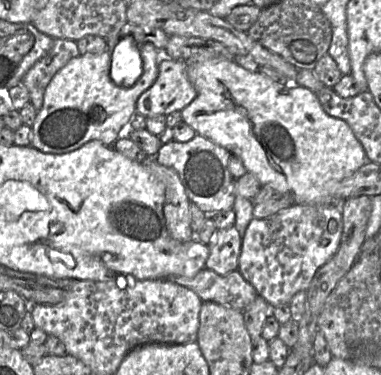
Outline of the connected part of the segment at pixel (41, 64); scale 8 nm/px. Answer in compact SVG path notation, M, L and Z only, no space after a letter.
M54 39L49 51L40 58L23 76L21 84L24 85L30 95L30 103L39 111L43 105L44 92L53 76L63 68L71 59L80 56L77 43L68 39Z

